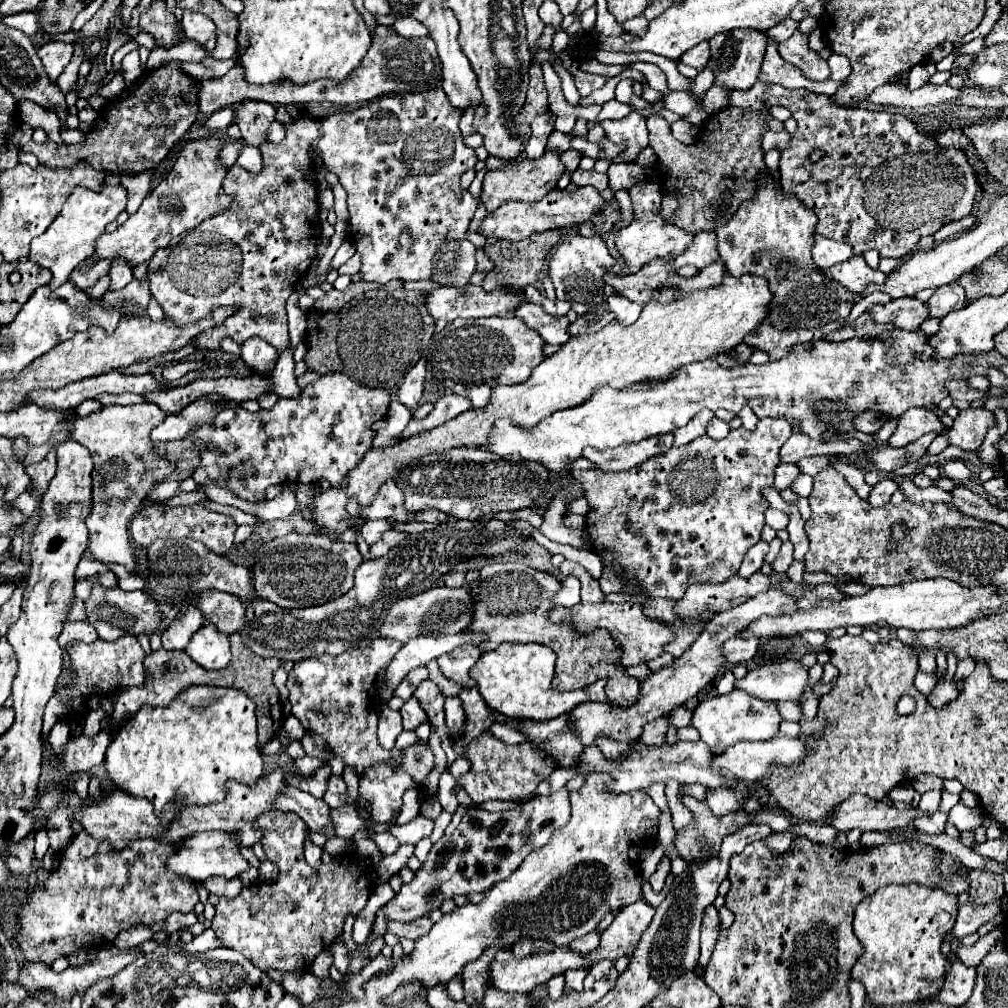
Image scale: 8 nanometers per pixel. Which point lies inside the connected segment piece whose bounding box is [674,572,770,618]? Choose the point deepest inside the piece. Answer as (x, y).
(702, 599)

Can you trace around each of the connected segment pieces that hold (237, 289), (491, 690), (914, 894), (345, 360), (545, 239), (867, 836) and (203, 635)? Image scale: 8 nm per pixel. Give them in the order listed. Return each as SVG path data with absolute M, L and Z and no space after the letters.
M302 114L302 118L286 124L286 138L282 142L258 146L262 152L260 174L252 176L252 172L238 164L228 168L220 194L228 194L232 198L232 206L200 224L200 230L216 230L216 234L224 234L224 238L232 238L232 242L240 246L244 270L240 270L240 282L232 282L224 294L216 294L216 298L196 298L196 294L176 290L176 286L172 286L172 278L168 278L168 250L158 250L152 256L148 264L150 290L160 302L164 314L178 326L206 318L212 312L212 306L240 306L240 312L232 314L222 326L198 334L194 338L196 348L218 350L226 336L238 344L252 336L260 336L278 352L288 348L286 300L308 272L316 256L316 240L320 236L318 184L314 180L316 166L310 158L310 146L318 136L318 120Z
M504 642L496 650L482 652L476 666L470 670L470 678L476 680L476 686L486 700L486 704L508 718L532 718L532 720L550 720L562 714L568 714L576 704L594 700L606 702L604 680L598 680L576 692L556 692L550 688L552 668L556 664L556 654L544 644L510 644Z
M892 884L866 896L854 914L854 934L864 946L864 954L852 966L852 976L866 988L872 1006L902 1006L934 998L940 992L940 982L948 972L948 958L940 952L942 938L954 928L958 914L958 898L942 888L922 884Z
M384 288L380 290L370 290L360 296L356 296L348 306L344 306L338 312L306 312L306 346L308 352L304 356L304 362L308 370L314 370L318 374L328 374L328 372L344 372L348 378L354 382L362 382L368 388L386 388L392 390L396 388L406 372L420 360L424 348L428 346L430 336L434 334L436 320L430 318L428 308L420 298L424 298L426 292L420 290L394 290L386 292Z
M546 230L540 234L534 234L526 240L520 242L508 242L508 240L496 240L492 246L486 246L486 254L494 262L494 270L490 270L482 282L482 288L494 290L496 286L514 286L514 288L524 288L528 284L534 284L538 280L538 274L542 272L544 258L550 252L550 248L560 240L562 232L560 230Z
M864 832L864 848L874 848L886 842L890 842L890 838L884 832Z
M202 626L188 642L186 654L206 670L222 670L230 662L228 636L220 634L216 626Z

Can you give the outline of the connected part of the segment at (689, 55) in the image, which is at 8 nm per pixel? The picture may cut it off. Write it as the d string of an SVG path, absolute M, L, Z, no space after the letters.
M700 42L700 44L696 44L692 50L684 52L684 54L680 56L680 62L682 62L682 64L686 64L686 66L696 68L696 70L700 72L700 70L704 70L704 68L706 68L708 58L710 58L708 42Z

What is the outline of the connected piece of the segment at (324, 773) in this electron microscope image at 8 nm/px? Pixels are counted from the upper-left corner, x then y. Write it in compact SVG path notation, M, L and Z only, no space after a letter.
M324 764L312 776L292 776L292 772L286 772L286 782L288 782L288 786L296 786L296 788L312 794L314 798L322 798L326 792L328 776L330 776L330 766Z

